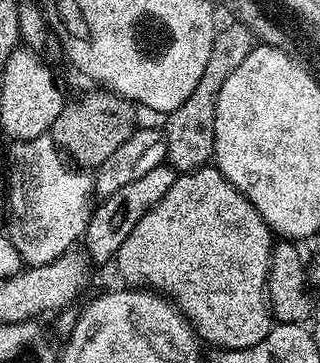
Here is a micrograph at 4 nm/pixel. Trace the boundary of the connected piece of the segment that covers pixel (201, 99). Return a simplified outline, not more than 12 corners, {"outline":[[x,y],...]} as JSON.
{"outline":[[231,21],[192,96],[165,115],[166,156],[175,172],[214,156],[220,88],[256,45]]}

